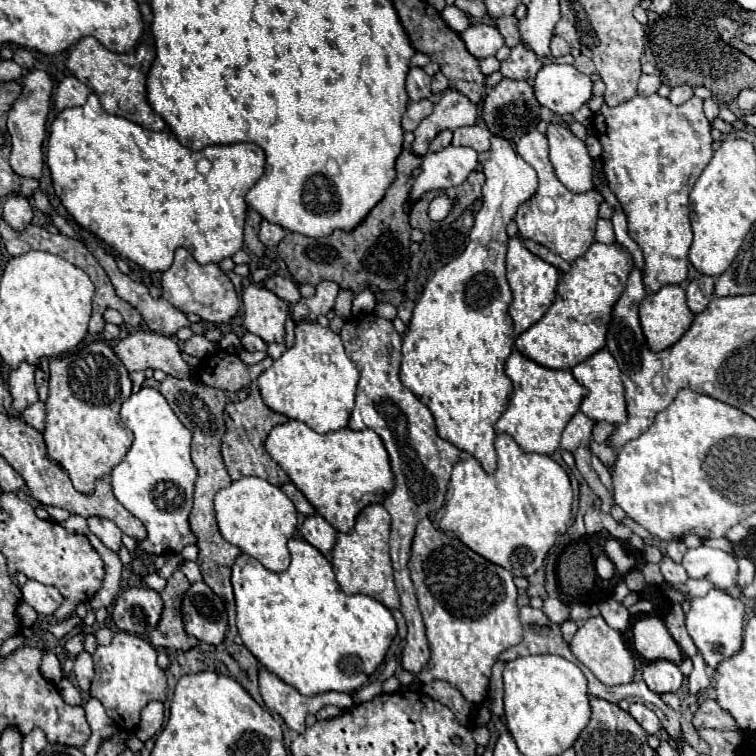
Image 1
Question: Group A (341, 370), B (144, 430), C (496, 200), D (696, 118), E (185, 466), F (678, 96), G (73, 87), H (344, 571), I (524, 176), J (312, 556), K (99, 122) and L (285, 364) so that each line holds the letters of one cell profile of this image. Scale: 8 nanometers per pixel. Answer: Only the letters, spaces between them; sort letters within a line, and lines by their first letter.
A L
B E
C I
D
F
G
H
J
K

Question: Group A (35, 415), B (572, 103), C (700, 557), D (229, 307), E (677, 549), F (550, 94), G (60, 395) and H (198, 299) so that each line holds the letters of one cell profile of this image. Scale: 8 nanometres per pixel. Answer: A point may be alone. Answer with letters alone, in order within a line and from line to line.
A
B F
C
D H
E
G

